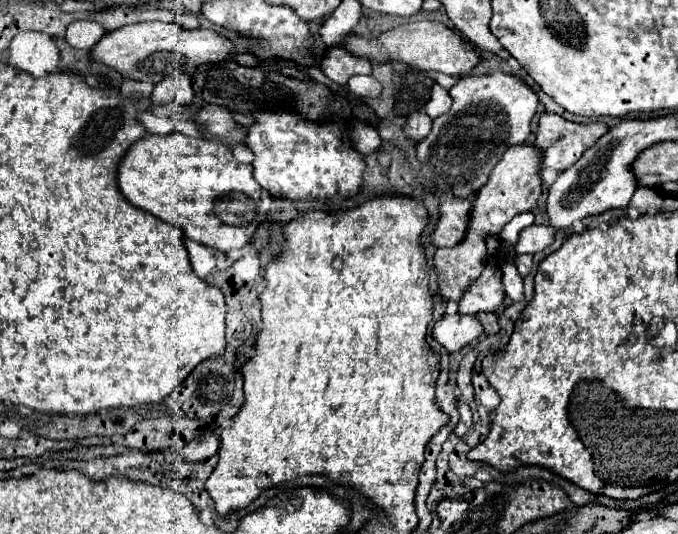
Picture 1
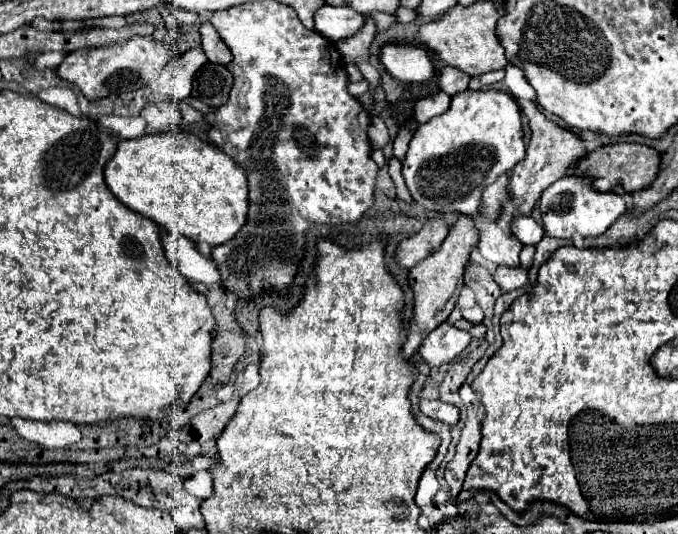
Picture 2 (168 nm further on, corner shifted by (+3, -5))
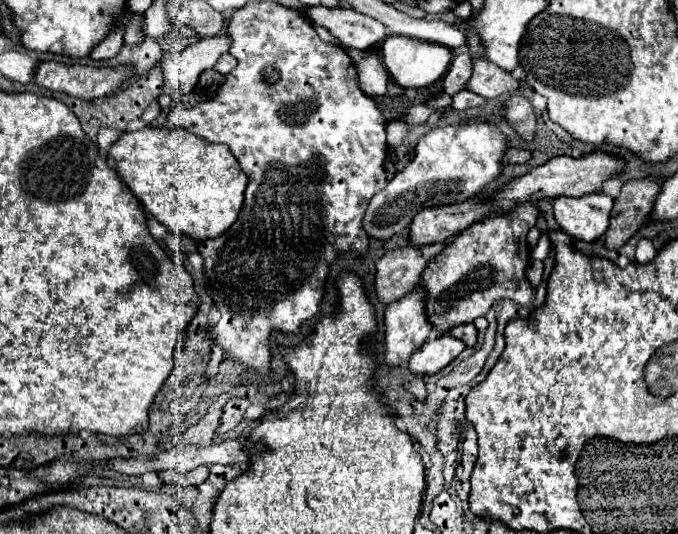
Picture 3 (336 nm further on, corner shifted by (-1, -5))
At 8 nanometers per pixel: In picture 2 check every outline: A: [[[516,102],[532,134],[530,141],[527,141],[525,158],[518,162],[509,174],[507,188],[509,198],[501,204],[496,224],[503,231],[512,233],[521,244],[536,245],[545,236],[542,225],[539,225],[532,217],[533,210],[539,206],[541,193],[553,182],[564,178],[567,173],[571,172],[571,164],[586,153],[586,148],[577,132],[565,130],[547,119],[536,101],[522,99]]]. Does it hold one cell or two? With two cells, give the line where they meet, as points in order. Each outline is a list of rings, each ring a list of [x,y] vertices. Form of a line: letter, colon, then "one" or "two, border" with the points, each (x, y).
A: two, border (531, 217), (517, 217), (511, 224), (512, 232)

